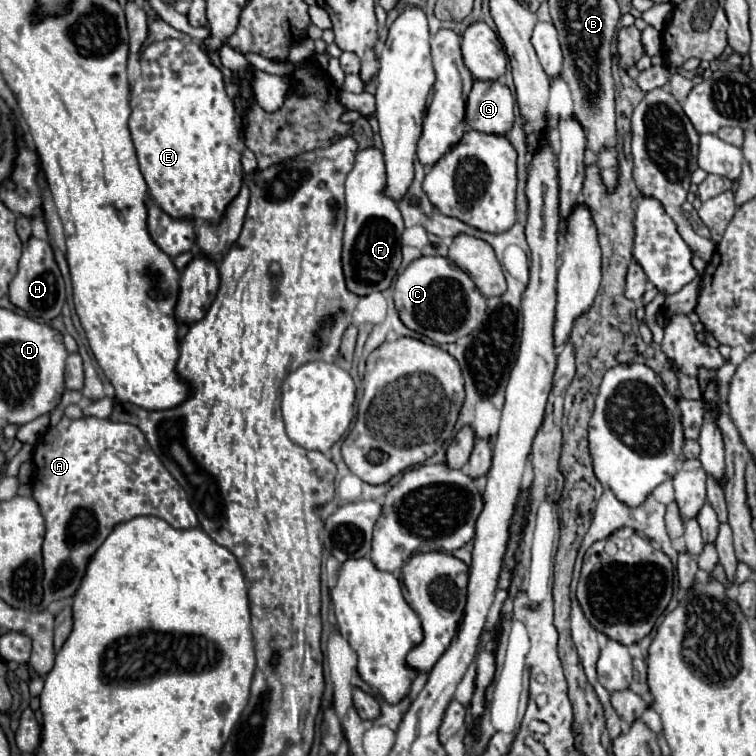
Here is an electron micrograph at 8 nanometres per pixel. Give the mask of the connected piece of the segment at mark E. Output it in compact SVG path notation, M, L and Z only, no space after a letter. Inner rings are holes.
M177 38L153 42L141 54L141 76L133 84L130 106L133 112L129 117L129 130L137 148L141 174L145 176L153 200L169 216L217 222L225 212L225 206L237 196L243 178L239 152L243 140L239 136L237 112L227 96L221 70L209 60L199 44L183 44Z

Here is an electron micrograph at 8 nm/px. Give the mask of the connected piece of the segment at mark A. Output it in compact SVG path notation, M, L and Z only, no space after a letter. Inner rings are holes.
M63 416L57 426L49 428L37 440L33 462L37 466L33 498L37 500L41 514L47 522L47 532L43 540L45 576L43 576L43 600L39 604L41 608L49 606L55 600L75 596L85 576L85 568L89 560L93 558L97 548L105 542L105 538L113 532L117 524L133 520L137 516L157 516L179 530L199 526L197 514L193 512L185 490L169 474L169 470L163 466L159 456L151 450L149 442L145 440L145 434L133 424L113 422L109 418L93 418L93 416L77 418L77 420ZM123 452L135 458L135 462L125 462L121 458Z

